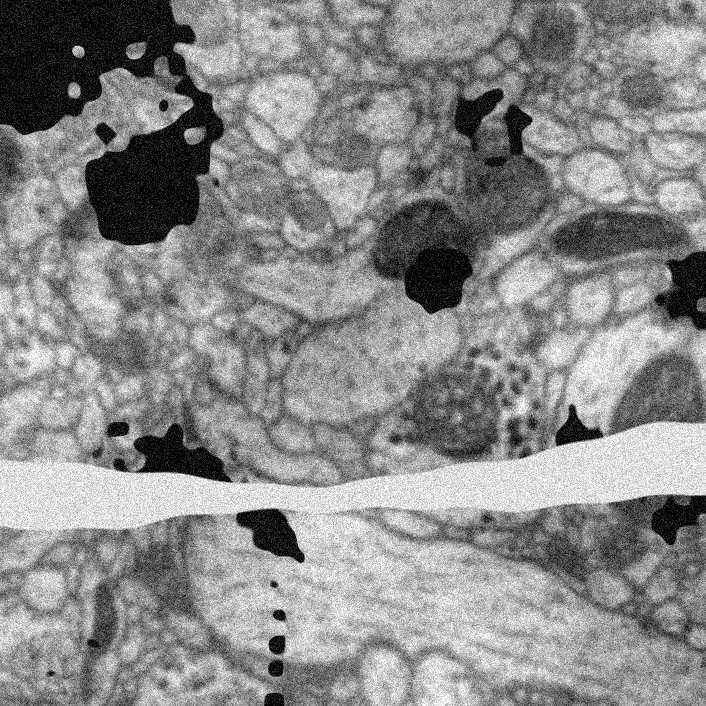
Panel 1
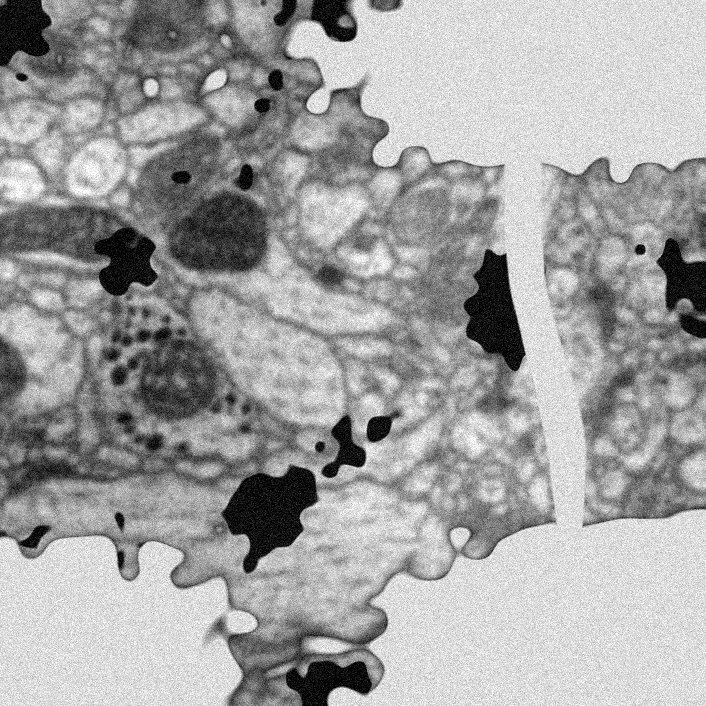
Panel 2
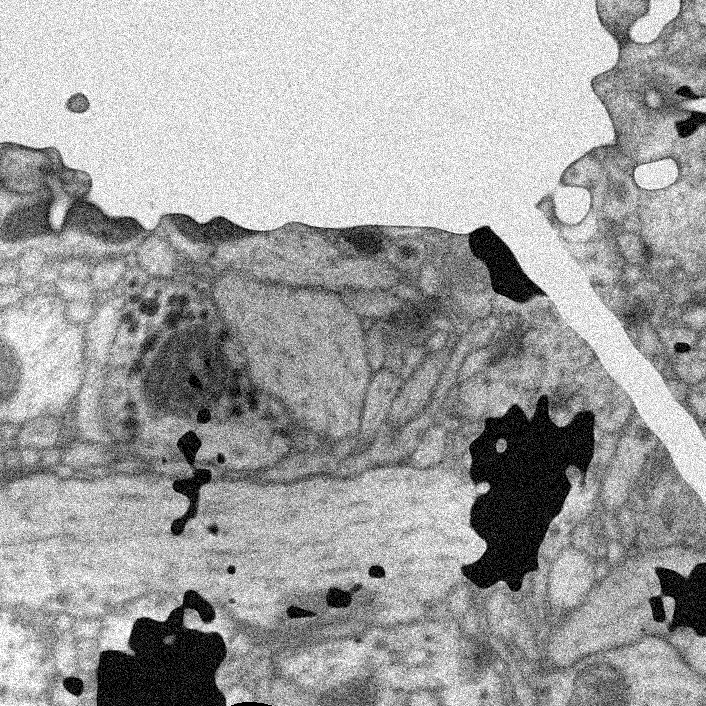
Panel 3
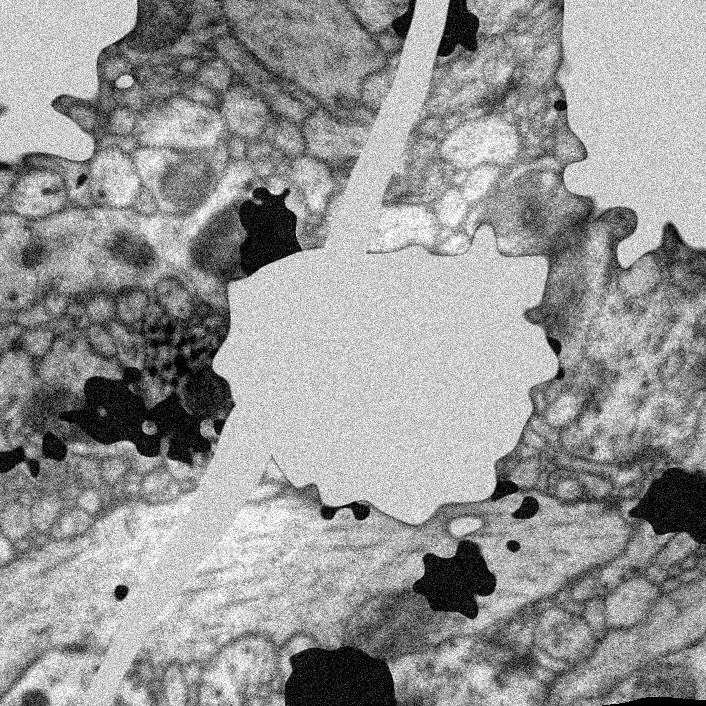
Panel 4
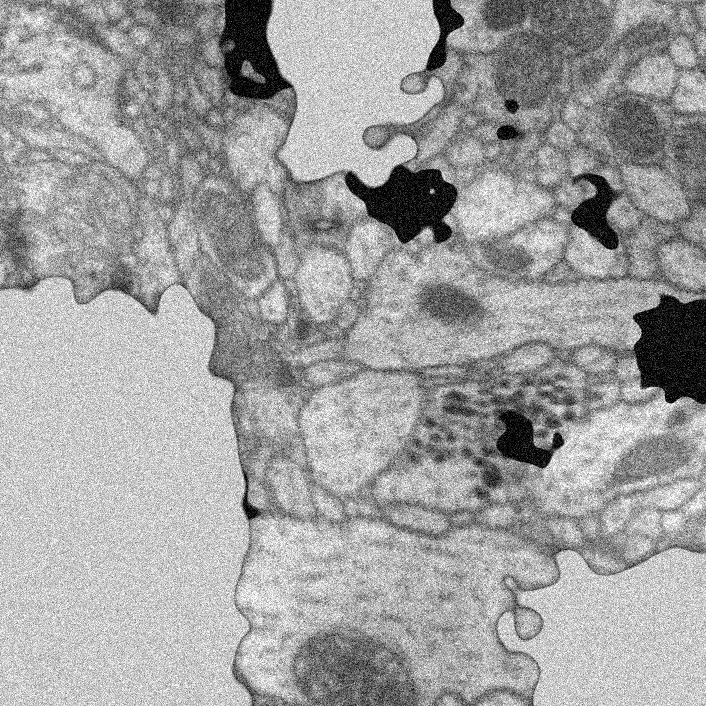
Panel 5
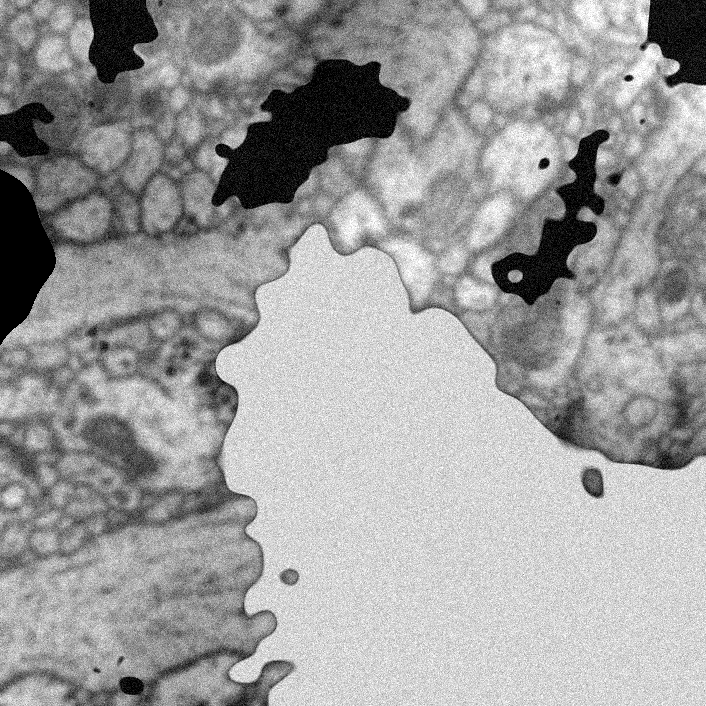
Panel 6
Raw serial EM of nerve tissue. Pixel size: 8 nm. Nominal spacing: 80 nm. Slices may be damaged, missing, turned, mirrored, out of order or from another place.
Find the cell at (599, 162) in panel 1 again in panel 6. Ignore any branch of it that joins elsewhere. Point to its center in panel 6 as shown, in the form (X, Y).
(160, 206)

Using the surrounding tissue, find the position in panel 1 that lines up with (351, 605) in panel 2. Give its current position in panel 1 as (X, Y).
(234, 636)

